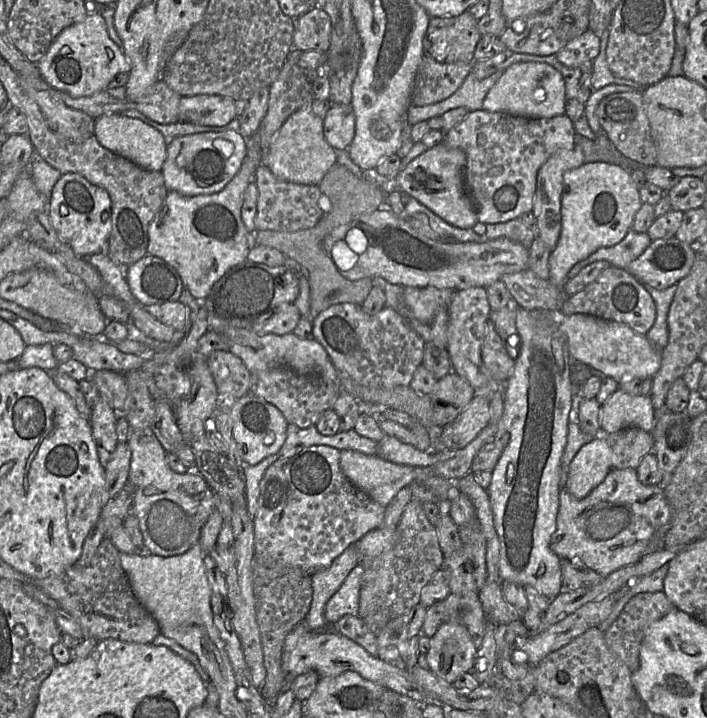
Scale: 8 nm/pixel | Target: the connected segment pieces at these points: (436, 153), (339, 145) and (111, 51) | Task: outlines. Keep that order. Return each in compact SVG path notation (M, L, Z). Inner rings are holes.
M440 143L429 148L397 174L396 188L411 195L449 224L470 229L478 223L478 216L465 186L465 167L466 154L461 149Z
M331 104L323 119L326 141L336 149L348 149L355 134L355 114L350 104Z
M99 12L89 13L86 18L63 29L51 44L37 66L41 76L54 89L73 97L86 97L107 90L109 83L119 73L130 73L131 64L124 51L110 38L104 18Z

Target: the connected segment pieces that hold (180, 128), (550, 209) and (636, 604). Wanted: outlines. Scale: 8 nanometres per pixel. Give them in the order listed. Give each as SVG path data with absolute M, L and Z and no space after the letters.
M129 109L121 113L124 116L131 117L133 119L141 120L142 122L154 127L162 133L165 139L165 143L169 145L173 139L179 136L199 134L199 133L212 133L212 132L224 132L227 130L233 130L239 132L240 123L239 118L235 118L230 123L221 127L211 126L199 126L190 123L172 123L172 124L160 124L146 117L137 110Z
M575 145L572 150L559 150L553 154L541 167L537 176L534 194L533 214L536 218L535 237L539 237L552 250L556 247L562 227L561 196L563 191L563 176L566 171L579 168L585 164L582 149Z
M663 591L642 592L633 596L624 606L618 618L604 632L604 638L609 650L626 664L631 672L640 666L640 648L648 626L667 615L675 606Z

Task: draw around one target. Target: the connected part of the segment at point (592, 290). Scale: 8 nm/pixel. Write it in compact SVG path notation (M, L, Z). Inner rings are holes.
M612 266L605 269L594 282L583 290L568 297L560 313L563 316L587 314L604 320L624 323L640 335L646 335L656 319L655 303L648 291L628 271Z

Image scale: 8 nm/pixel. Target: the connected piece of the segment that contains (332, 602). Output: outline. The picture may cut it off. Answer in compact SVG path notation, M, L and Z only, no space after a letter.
M358 563L347 575L339 589L328 600L324 618L327 624L333 625L347 614L358 614L359 594L364 567Z

